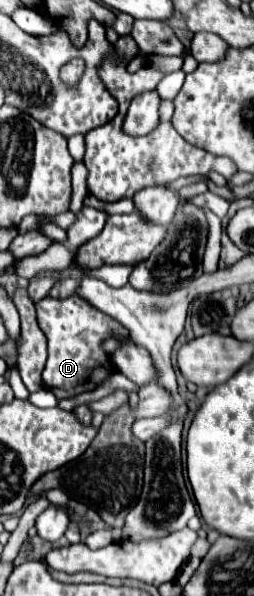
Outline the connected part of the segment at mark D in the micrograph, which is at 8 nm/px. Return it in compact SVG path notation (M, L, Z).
M68 296L64 300L42 298L36 302L36 316L40 330L48 338L48 362L42 372L44 386L56 396L74 396L84 390L94 390L112 372L108 354L100 348L100 342L112 338L114 334L126 336L128 332L112 320L108 314L96 310L86 300L78 296Z

